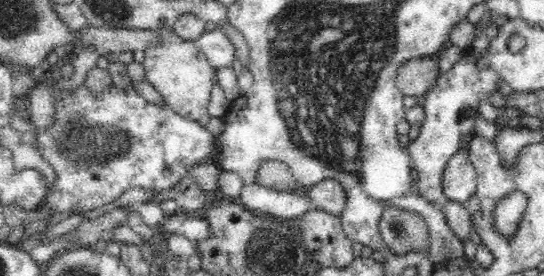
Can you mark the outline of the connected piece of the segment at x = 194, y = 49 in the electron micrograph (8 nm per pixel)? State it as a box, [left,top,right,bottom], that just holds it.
[142,25,213,120]

